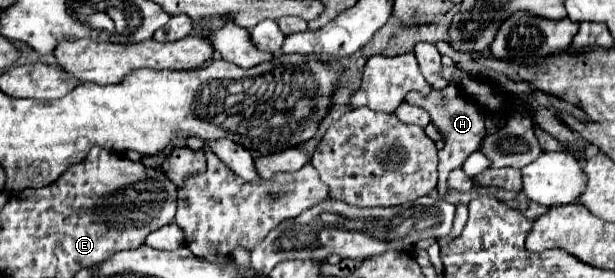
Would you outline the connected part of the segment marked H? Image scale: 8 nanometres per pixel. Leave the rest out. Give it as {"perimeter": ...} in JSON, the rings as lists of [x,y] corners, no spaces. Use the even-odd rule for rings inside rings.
{"perimeter":[[[449,84],[447,88],[443,88],[439,92],[431,90],[429,96],[423,96],[423,94],[415,92],[415,90],[405,96],[405,102],[415,104],[419,108],[425,108],[429,112],[431,124],[435,124],[435,128],[441,132],[441,136],[445,140],[445,148],[439,152],[439,184],[437,184],[439,196],[443,196],[445,190],[447,190],[447,176],[449,176],[449,172],[453,168],[463,166],[463,162],[467,160],[467,156],[473,154],[479,148],[483,136],[487,134],[483,112],[475,104],[469,104],[467,100],[463,100],[463,96],[461,96],[459,90],[455,94],[455,90],[457,88],[453,84]]]}

